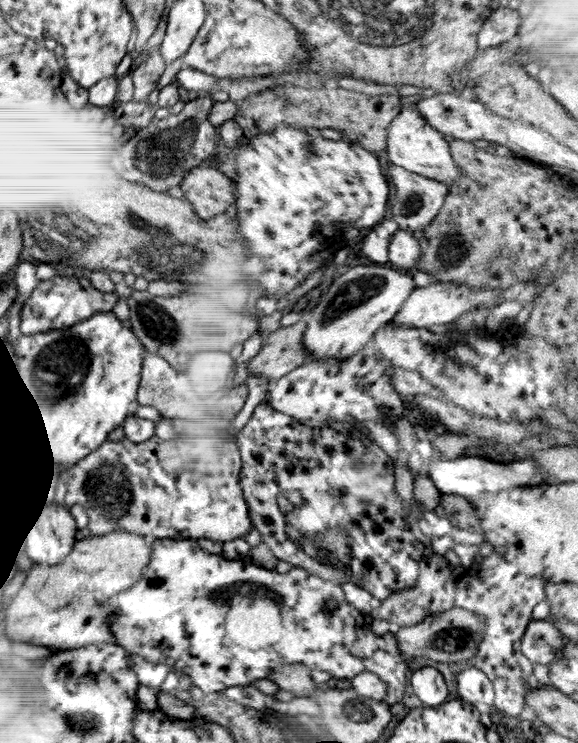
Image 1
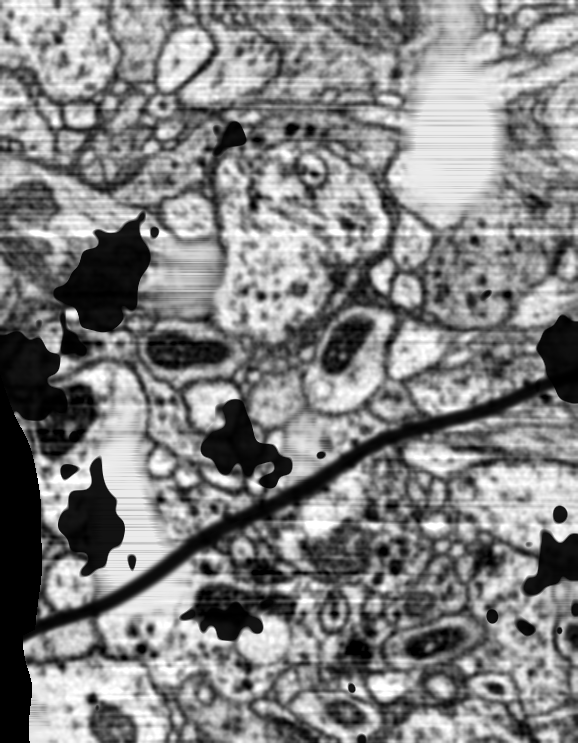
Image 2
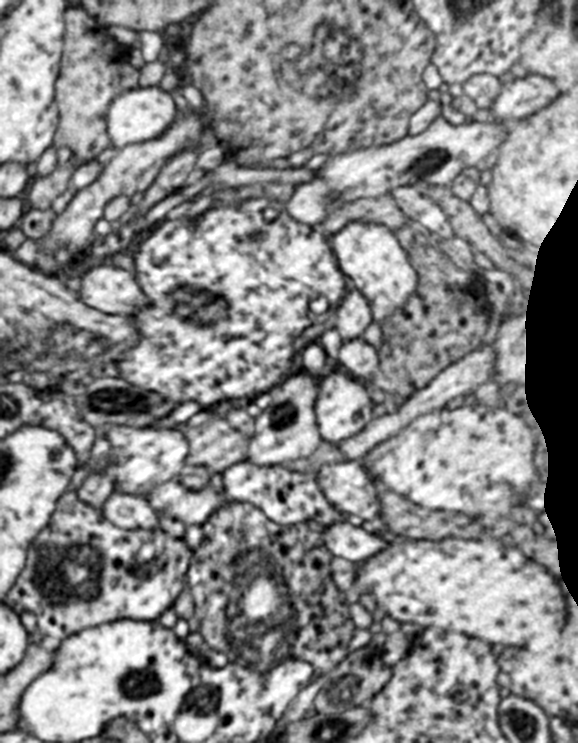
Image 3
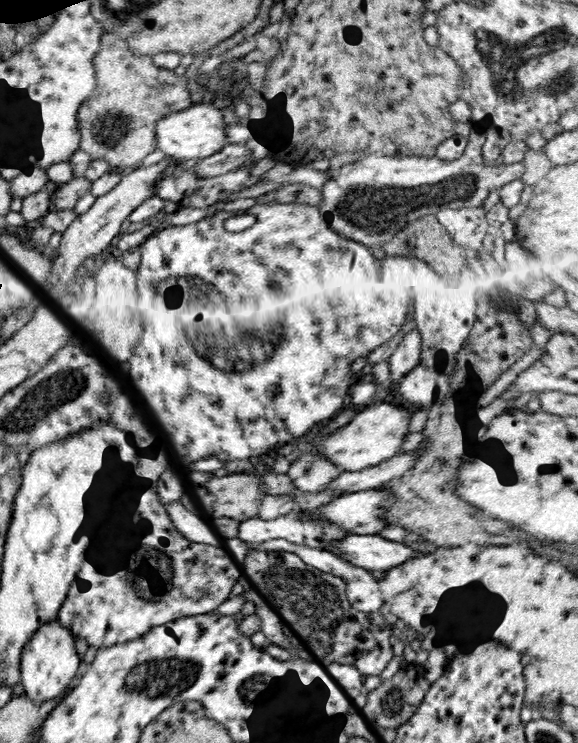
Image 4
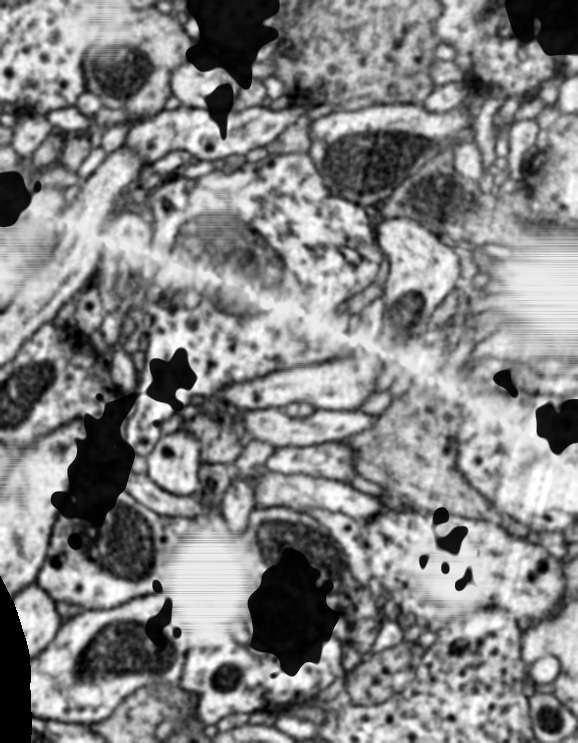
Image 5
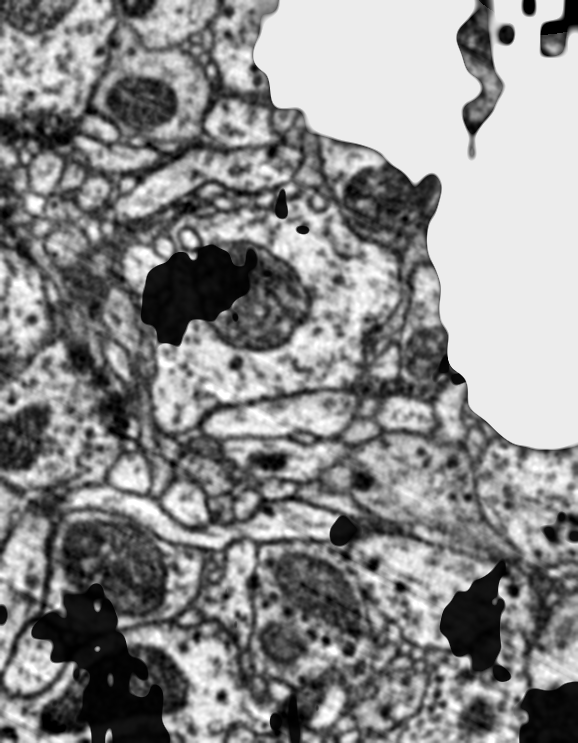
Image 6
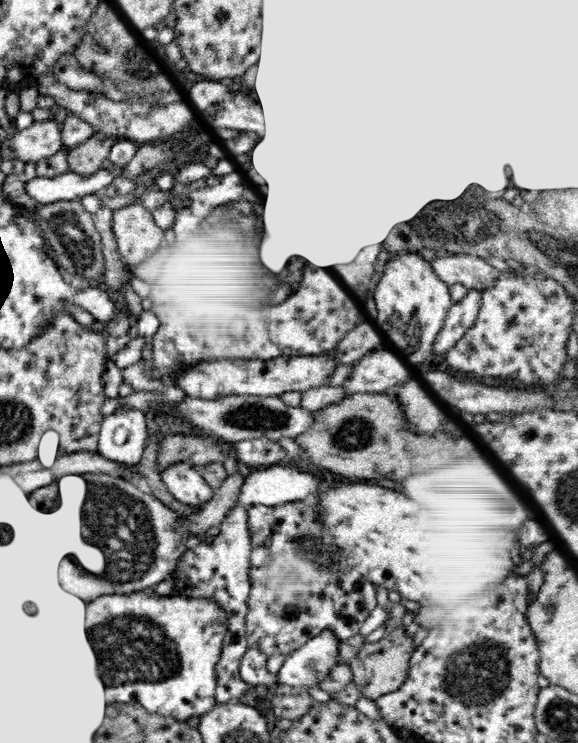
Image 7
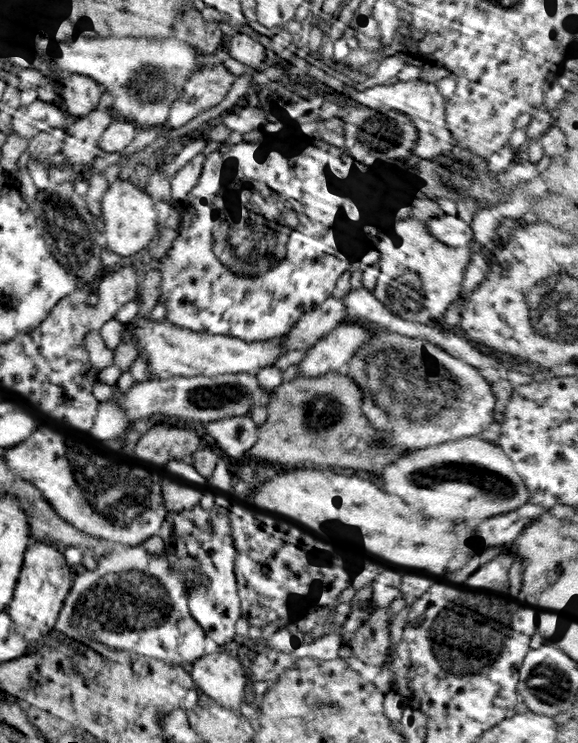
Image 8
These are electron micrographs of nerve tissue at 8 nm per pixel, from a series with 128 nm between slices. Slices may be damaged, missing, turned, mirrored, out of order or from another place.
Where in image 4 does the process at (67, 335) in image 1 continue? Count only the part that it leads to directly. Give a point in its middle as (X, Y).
(63, 493)

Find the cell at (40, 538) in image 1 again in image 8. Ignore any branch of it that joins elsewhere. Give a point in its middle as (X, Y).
(46, 579)

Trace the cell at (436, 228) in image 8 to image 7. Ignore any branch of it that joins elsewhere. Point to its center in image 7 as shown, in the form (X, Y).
(469, 271)

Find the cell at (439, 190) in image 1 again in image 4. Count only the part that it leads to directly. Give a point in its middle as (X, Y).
(404, 358)

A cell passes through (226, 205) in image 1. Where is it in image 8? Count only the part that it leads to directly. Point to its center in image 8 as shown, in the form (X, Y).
(129, 223)

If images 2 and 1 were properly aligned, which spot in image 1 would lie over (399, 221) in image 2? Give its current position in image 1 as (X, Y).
(407, 195)

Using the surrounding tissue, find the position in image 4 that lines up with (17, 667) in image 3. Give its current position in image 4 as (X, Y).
(65, 680)

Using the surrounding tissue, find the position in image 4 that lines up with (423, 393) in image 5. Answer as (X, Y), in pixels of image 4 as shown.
(441, 436)

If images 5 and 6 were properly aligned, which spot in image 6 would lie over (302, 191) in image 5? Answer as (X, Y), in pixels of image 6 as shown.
(322, 225)

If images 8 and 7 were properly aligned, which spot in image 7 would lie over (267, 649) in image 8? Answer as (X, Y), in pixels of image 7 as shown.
(274, 690)

